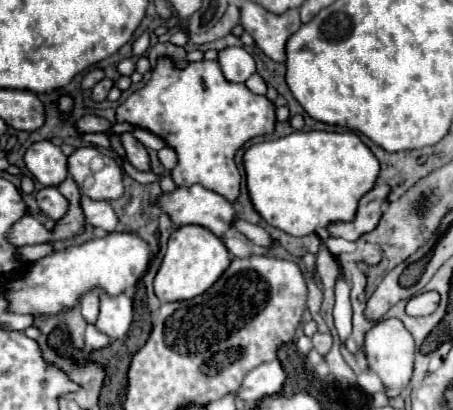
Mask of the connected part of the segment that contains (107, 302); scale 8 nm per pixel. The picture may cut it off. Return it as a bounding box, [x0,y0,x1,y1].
[96,293,132,339]

